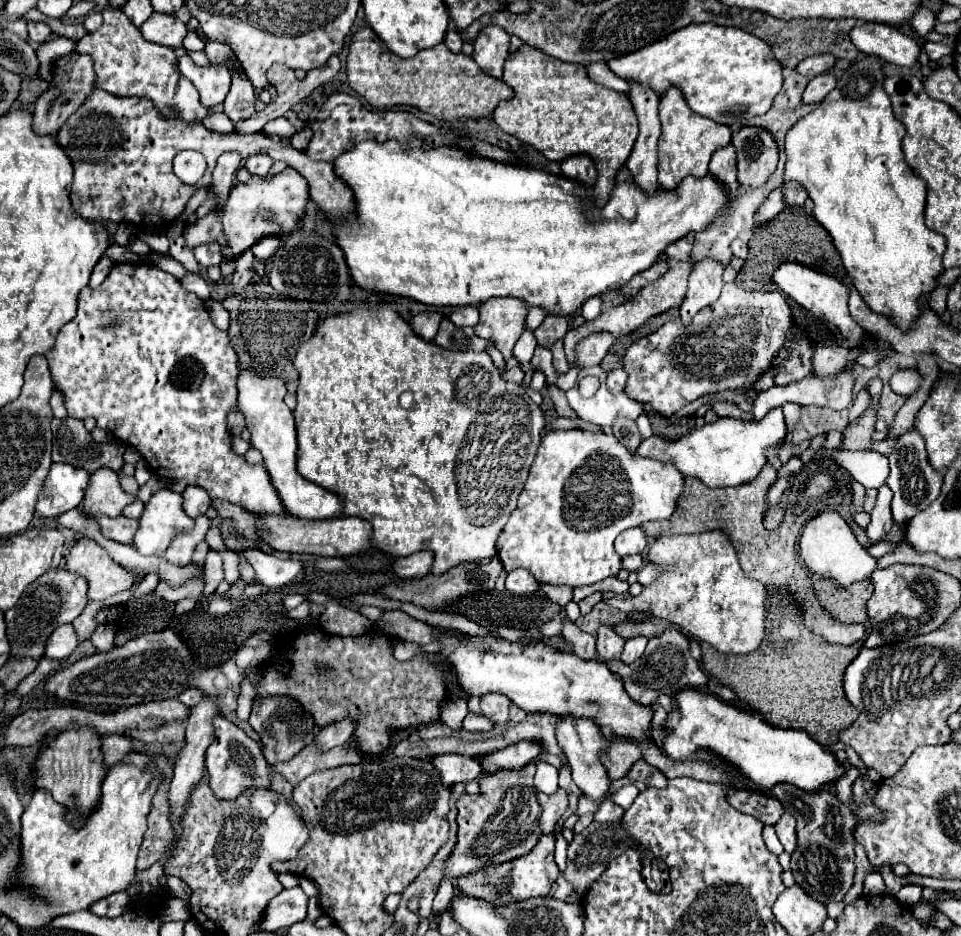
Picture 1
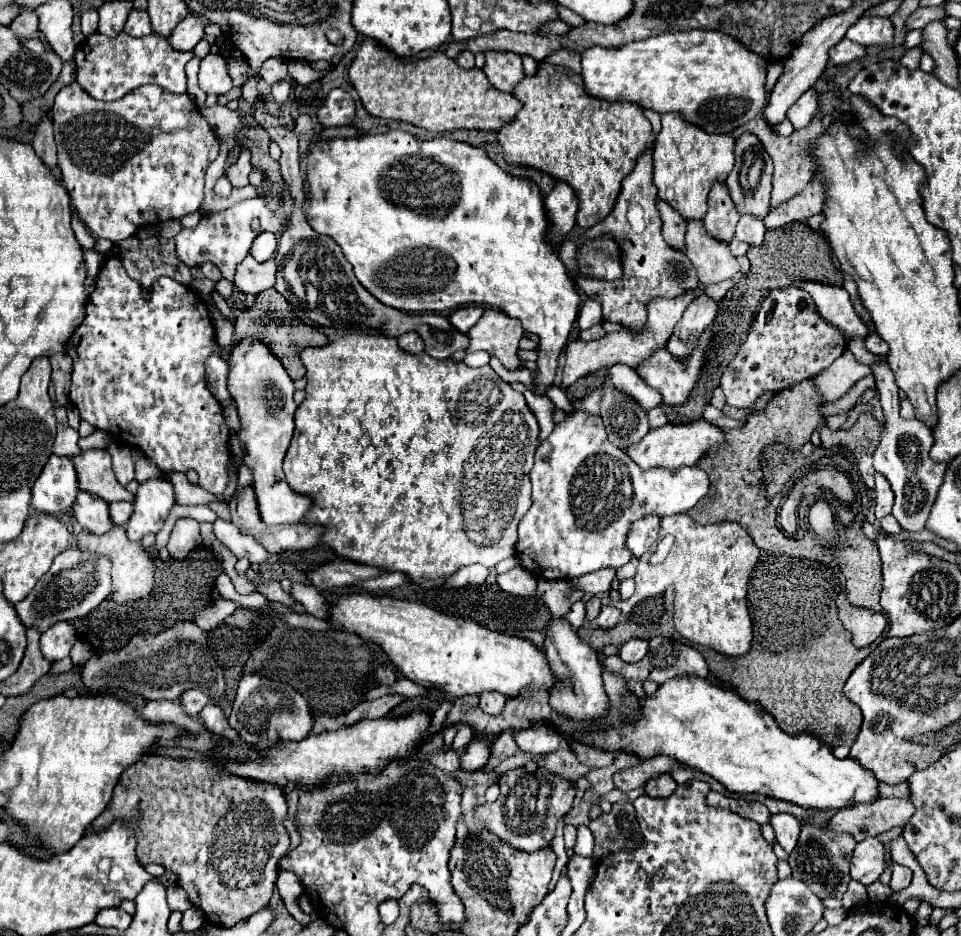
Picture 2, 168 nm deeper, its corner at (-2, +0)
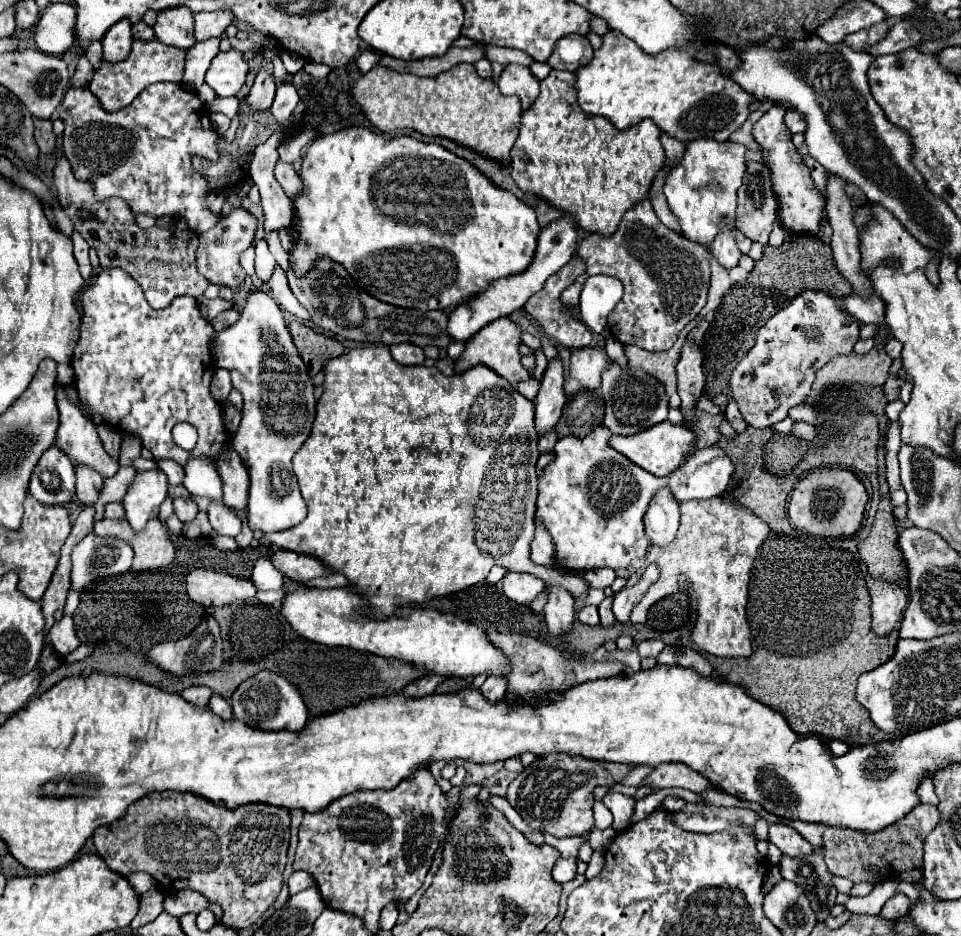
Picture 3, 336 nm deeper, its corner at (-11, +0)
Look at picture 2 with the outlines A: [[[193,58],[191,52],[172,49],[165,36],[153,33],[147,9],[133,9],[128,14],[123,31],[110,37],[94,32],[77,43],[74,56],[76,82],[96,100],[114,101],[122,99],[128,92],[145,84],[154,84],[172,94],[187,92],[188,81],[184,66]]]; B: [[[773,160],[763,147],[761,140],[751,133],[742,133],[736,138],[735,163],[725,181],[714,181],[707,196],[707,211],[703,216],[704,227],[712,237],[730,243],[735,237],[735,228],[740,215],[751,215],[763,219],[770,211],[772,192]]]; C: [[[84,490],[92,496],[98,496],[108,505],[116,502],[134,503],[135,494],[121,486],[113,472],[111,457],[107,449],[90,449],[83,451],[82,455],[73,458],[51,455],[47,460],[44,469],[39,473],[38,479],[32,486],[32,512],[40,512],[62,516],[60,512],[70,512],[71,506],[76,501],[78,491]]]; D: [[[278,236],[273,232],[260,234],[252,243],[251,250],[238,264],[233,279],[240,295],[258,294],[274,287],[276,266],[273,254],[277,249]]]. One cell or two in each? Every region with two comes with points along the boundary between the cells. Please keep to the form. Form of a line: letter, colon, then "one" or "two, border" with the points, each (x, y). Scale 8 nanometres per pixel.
A: two, border (123, 31), (133, 36), (145, 36), (152, 33)
B: two, border (725, 181), (730, 199), (741, 214)
C: two, border (71, 458), (76, 474), (80, 489)
D: two, border (249, 252), (257, 260), (272, 259)

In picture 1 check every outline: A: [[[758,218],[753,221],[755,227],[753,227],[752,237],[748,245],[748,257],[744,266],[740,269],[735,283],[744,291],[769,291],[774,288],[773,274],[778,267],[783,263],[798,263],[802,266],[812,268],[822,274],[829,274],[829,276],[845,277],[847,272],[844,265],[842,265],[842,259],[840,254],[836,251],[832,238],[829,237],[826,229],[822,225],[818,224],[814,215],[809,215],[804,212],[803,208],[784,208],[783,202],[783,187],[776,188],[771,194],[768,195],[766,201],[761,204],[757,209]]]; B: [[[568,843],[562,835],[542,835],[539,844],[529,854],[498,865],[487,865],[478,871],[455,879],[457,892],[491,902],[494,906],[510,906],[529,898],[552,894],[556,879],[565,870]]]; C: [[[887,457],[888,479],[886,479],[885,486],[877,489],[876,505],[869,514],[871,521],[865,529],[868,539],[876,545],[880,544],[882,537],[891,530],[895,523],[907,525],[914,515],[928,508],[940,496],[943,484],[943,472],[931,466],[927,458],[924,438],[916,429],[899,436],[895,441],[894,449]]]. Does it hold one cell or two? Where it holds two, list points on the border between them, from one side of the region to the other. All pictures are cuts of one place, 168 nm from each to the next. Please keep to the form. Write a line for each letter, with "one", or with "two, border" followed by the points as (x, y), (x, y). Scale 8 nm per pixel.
A: two, border (783, 207), (773, 218), (755, 227)
B: two, border (555, 838), (554, 860), (562, 871)
C: two, border (885, 484), (892, 493), (890, 510), (891, 518), (895, 522)

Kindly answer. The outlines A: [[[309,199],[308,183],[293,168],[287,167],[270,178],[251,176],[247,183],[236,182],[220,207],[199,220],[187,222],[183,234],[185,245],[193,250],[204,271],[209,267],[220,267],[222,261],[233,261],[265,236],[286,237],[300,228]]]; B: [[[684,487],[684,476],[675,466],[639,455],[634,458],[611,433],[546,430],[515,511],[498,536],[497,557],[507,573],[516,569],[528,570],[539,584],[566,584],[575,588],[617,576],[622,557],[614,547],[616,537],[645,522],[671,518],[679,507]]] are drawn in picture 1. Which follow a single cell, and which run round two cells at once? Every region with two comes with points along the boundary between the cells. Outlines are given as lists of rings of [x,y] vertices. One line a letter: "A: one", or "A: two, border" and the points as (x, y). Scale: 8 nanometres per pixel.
A: two, border (192, 249), (205, 243), (214, 242), (219, 247), (220, 255), (224, 259)
B: one

